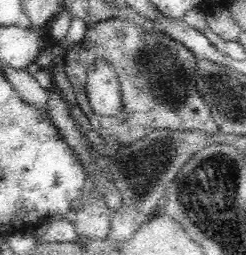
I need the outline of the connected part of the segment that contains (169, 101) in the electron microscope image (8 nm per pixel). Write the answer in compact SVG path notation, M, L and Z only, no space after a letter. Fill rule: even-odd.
M123 17L111 18L88 26L85 37L71 49L64 52L65 73L67 79L71 82L71 86L73 86L79 108L83 109L83 114L89 119L93 130L99 133L103 139L115 138L118 143L123 145L135 143L138 139L149 135L149 133L161 129L205 131L214 135L220 132L208 104L197 90L195 65L197 65L197 59L193 57L193 53L185 45L181 45L179 41L175 41L165 33L158 34L151 30L144 31L139 25ZM95 59L106 59L109 63L112 63L115 73L119 77L121 92L123 93L123 107L117 115L104 117L92 111L90 107L86 93L86 69L91 63L95 63Z

